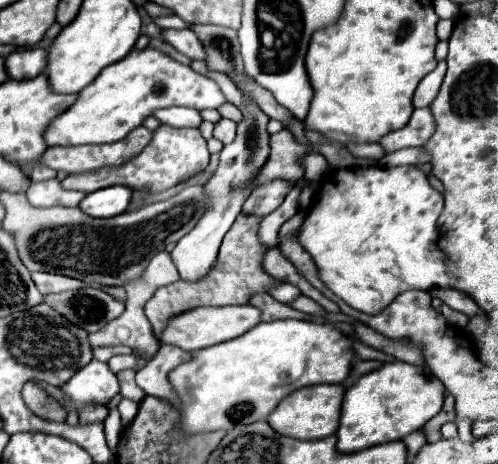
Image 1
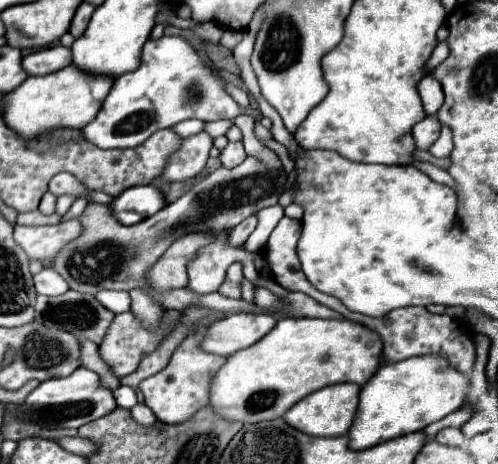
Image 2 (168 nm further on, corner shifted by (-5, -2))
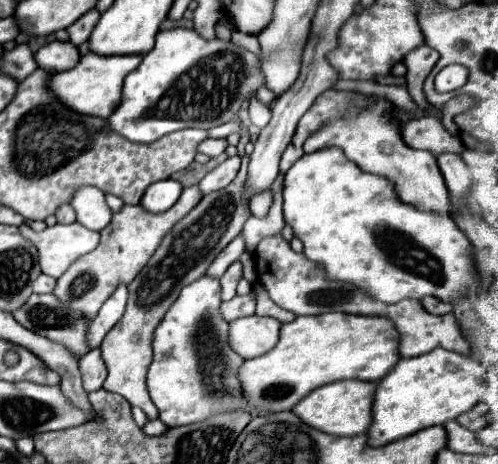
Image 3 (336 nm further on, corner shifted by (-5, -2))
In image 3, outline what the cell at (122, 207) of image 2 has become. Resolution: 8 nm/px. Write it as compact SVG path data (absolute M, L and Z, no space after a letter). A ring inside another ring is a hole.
M159 180L147 188L145 196L141 198L141 206L145 206L149 212L165 212L177 202L181 190L183 186L177 180Z

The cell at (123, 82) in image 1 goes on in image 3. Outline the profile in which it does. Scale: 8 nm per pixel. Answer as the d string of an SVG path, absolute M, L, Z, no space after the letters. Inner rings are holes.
M171 28L157 34L153 50L143 56L143 62L125 78L123 98L119 108L107 118L107 124L113 132L133 140L133 142L153 142L165 134L185 130L185 128L203 128L221 126L237 118L241 104L263 86L263 74L259 58L249 50L243 50L231 40L205 40L195 30L189 28Z

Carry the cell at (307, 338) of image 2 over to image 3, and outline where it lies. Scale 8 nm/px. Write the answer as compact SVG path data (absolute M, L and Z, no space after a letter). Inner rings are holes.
M319 314L299 316L281 326L281 338L273 350L263 356L245 360L239 368L243 396L249 404L281 412L291 410L311 390L347 378L377 382L399 362L399 332L389 318L353 316L353 314Z

